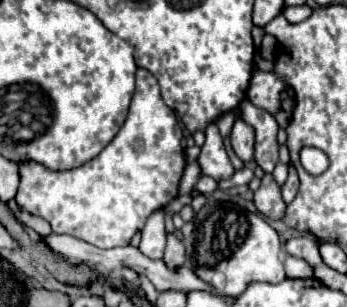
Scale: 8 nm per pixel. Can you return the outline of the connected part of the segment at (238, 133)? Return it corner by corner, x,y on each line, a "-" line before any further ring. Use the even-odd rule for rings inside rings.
236,122
230,132
230,146
244,162
254,158
254,130
246,122

